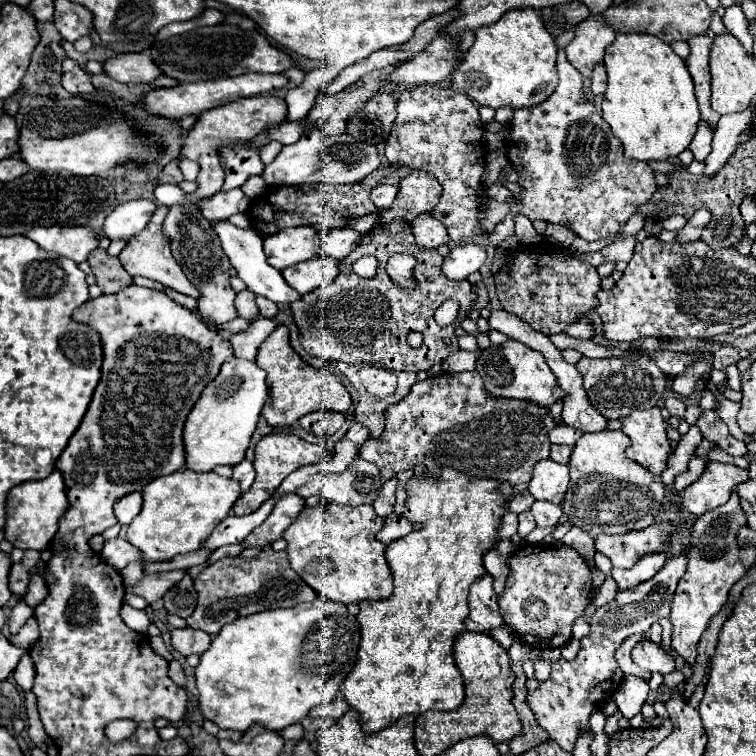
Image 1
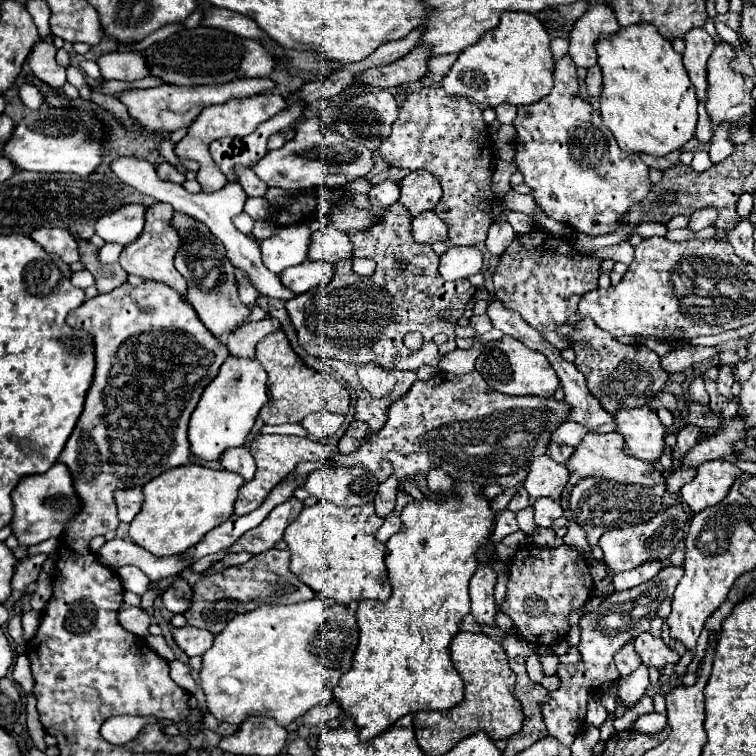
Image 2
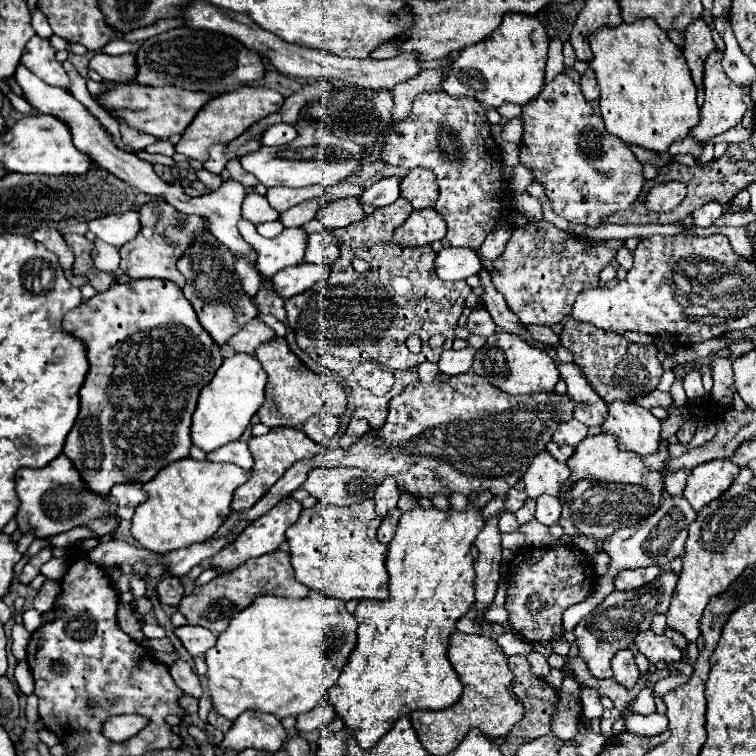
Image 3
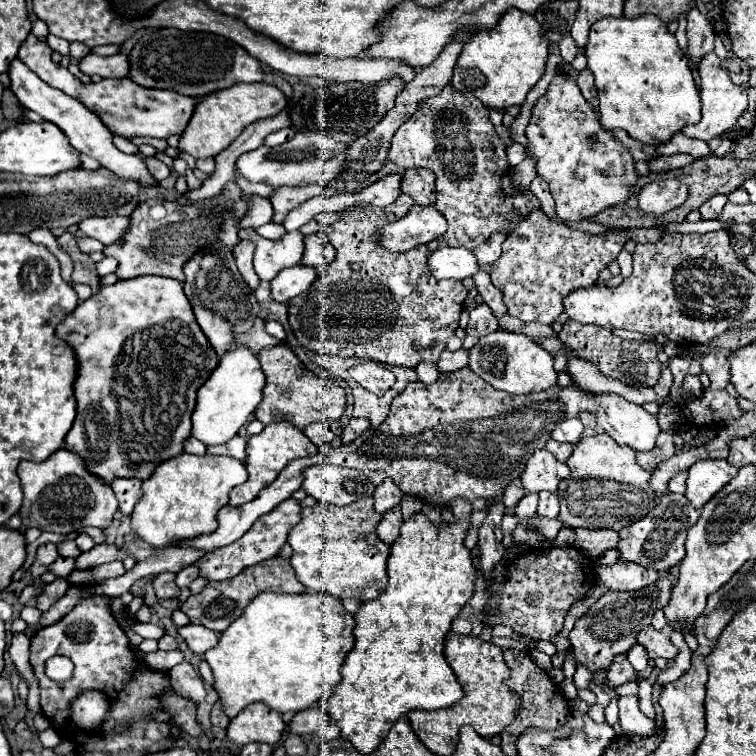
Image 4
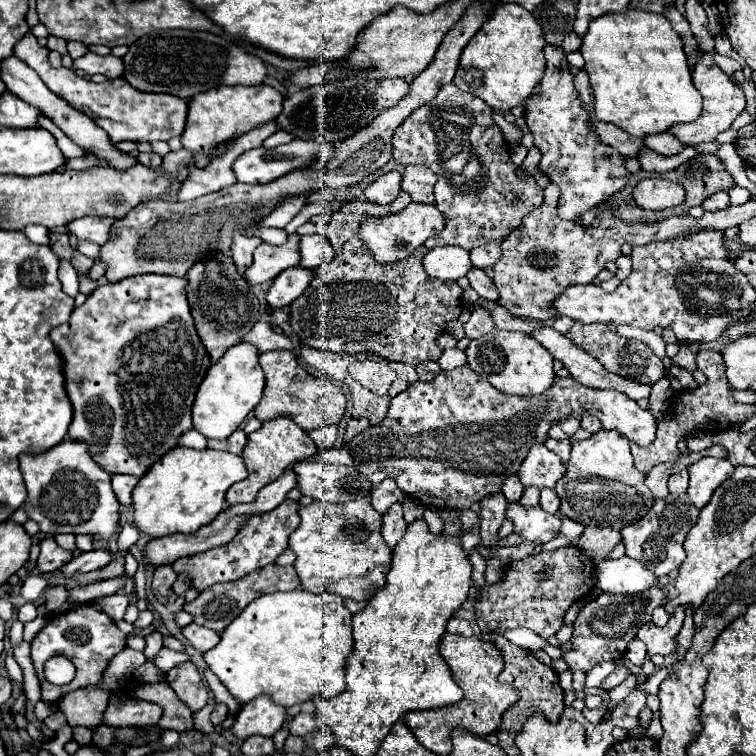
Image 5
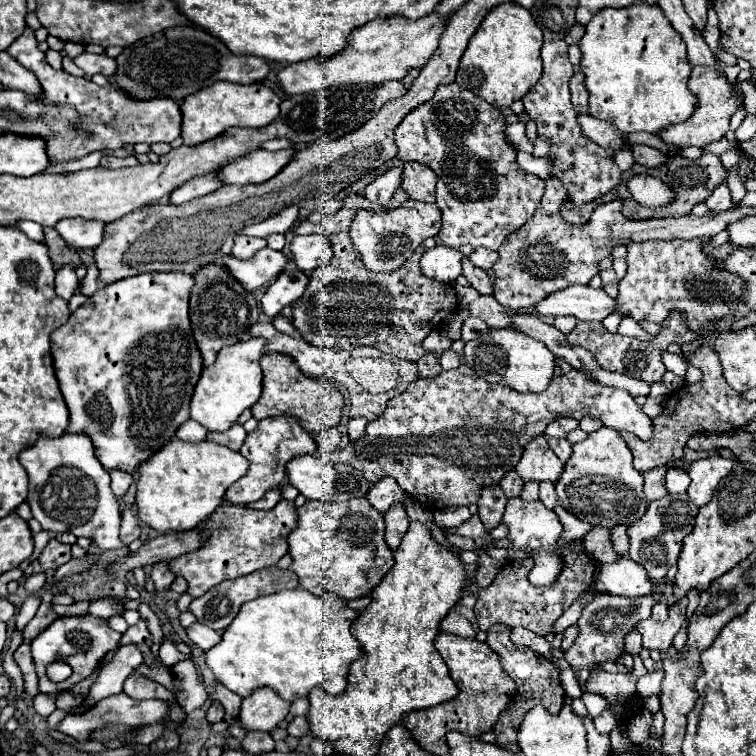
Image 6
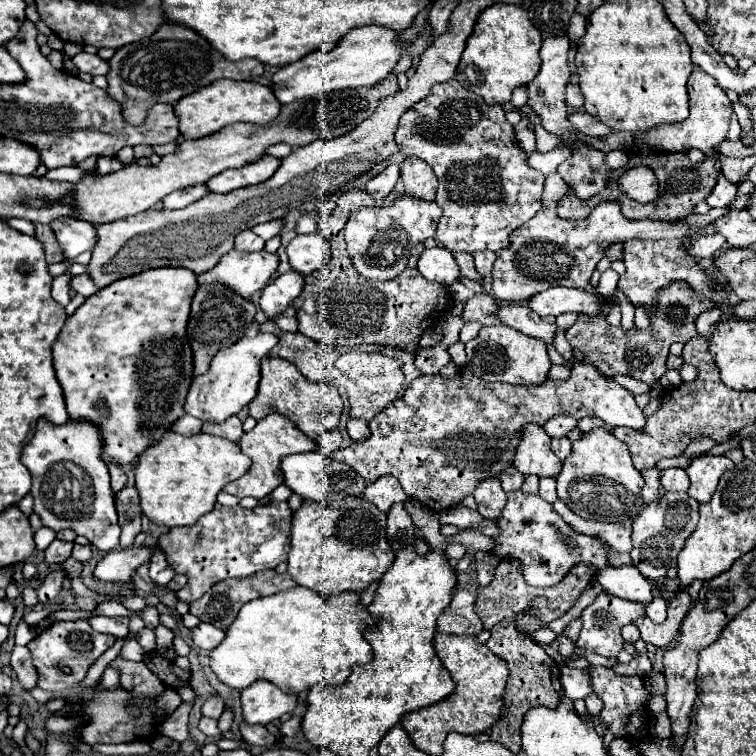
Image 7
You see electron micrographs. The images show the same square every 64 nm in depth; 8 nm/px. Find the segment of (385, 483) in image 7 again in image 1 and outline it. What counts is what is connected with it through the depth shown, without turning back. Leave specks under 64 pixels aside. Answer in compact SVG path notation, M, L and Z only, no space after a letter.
M390 478L382 486L382 490L380 490L380 494L378 494L376 502L374 502L374 510L382 518L386 518L390 512L394 512L394 490L396 490L396 482L398 482L396 478Z

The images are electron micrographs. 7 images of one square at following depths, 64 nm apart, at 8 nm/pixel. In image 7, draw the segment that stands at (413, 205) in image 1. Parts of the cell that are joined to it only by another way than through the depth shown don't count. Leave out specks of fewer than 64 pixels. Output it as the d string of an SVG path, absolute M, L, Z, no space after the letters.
M408 156L402 162L402 184L404 184L404 192L410 196L420 196L424 200L434 200L436 196L436 188L438 188L438 180L430 168L428 162L420 160L418 156Z

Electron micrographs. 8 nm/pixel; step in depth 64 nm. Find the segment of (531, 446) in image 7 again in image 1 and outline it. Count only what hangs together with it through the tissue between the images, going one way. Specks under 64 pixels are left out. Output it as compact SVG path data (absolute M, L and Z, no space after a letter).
M550 458L538 460L532 470L532 480L528 484L528 492L536 500L550 500L554 504L560 504L564 500L568 482L570 482L570 476L568 476L566 466L556 464Z

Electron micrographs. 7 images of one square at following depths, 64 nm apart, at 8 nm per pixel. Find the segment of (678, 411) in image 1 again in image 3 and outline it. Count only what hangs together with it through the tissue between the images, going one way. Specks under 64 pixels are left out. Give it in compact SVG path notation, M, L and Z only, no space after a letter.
M654 390L650 394L644 394L644 396L638 396L634 398L634 404L638 406L644 406L644 408L652 408L652 406L662 406L662 408L668 408L672 404L672 398L668 392L660 392L660 390Z

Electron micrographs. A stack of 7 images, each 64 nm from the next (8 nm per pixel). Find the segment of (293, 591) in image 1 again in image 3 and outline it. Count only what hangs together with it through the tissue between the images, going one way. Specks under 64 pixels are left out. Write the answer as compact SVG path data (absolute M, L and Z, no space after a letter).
M276 550L272 554L264 554L260 558L248 560L244 566L236 568L234 572L230 572L226 576L218 576L218 578L210 580L206 586L194 588L194 592L190 596L182 598L178 610L188 618L188 624L204 626L210 632L220 634L228 628L230 620L238 612L242 612L246 606L250 606L254 602L254 592L256 592L256 596L274 594L274 596L286 596L286 598L304 598L304 596L308 596L310 588L306 588L304 584L300 584L294 578L290 554Z

